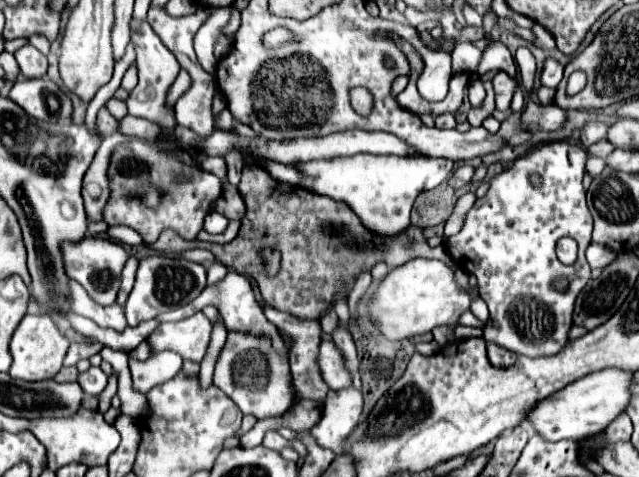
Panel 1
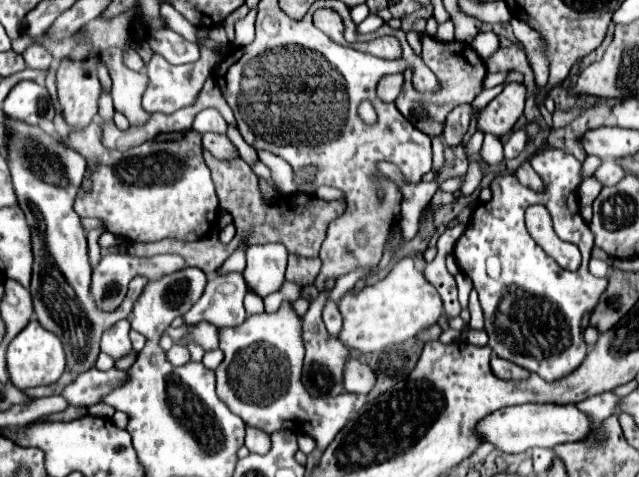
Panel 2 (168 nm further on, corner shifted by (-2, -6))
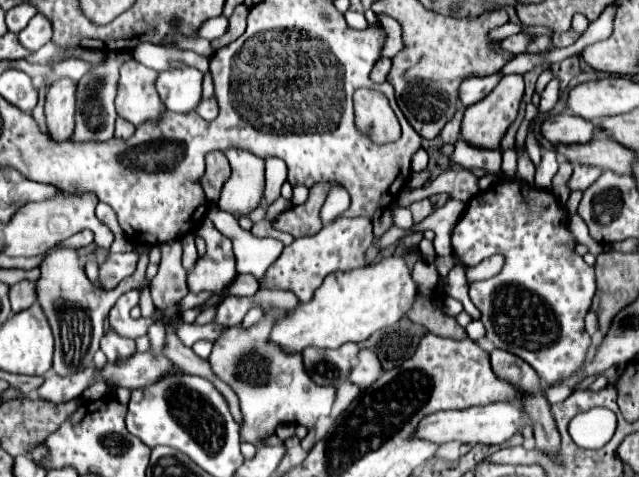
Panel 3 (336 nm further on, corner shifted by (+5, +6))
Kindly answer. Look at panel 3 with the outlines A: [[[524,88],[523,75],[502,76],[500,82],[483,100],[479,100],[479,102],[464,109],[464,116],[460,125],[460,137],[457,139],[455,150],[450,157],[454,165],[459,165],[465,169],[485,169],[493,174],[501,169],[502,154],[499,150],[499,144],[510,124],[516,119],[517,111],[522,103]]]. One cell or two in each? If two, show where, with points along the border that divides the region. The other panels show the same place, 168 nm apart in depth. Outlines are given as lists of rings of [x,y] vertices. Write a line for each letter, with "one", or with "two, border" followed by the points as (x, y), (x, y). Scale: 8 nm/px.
A: two, border (460, 137), (479, 147), (498, 149)

